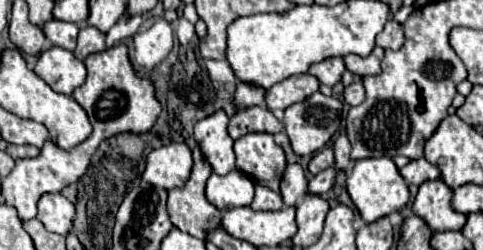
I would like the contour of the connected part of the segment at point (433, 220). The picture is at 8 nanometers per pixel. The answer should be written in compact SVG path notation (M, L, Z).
M442 179L426 181L420 185L418 195L412 203L414 215L424 219L432 231L460 231L466 215L456 213L450 205L452 189Z

